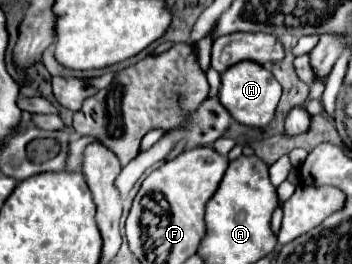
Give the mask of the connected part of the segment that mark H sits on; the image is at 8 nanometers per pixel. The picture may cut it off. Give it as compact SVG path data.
M241 62L221 74L219 102L225 106L231 118L243 126L265 128L273 120L279 98L281 98L281 86L265 66L253 62Z

